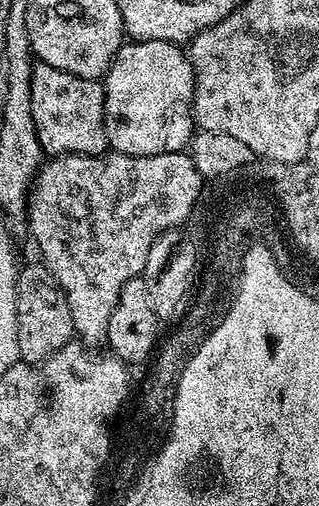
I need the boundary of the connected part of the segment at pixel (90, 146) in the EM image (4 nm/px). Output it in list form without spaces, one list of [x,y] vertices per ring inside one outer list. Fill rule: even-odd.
[[[35,62],[32,66],[32,119],[47,156],[105,155],[110,142],[106,128],[106,88],[97,79],[81,79],[72,73]]]

